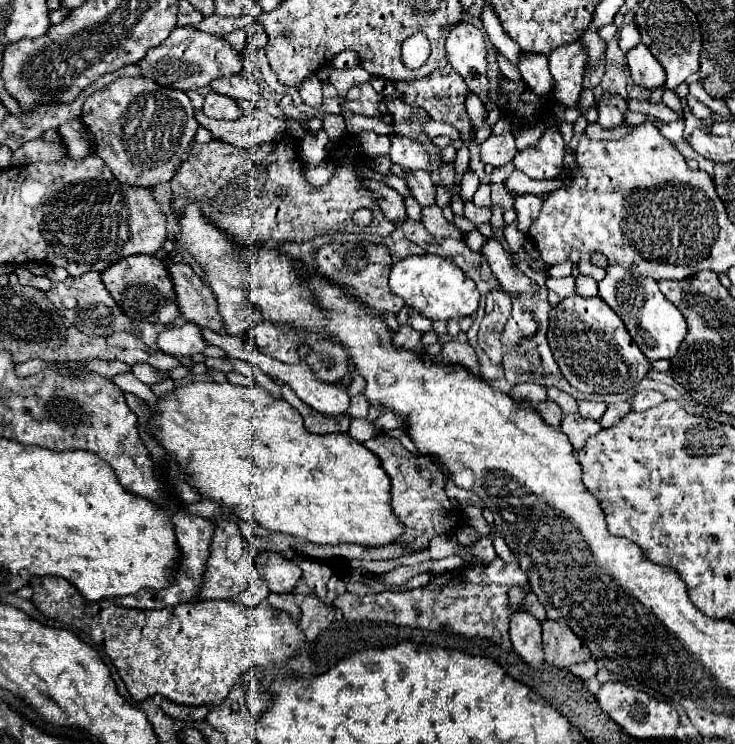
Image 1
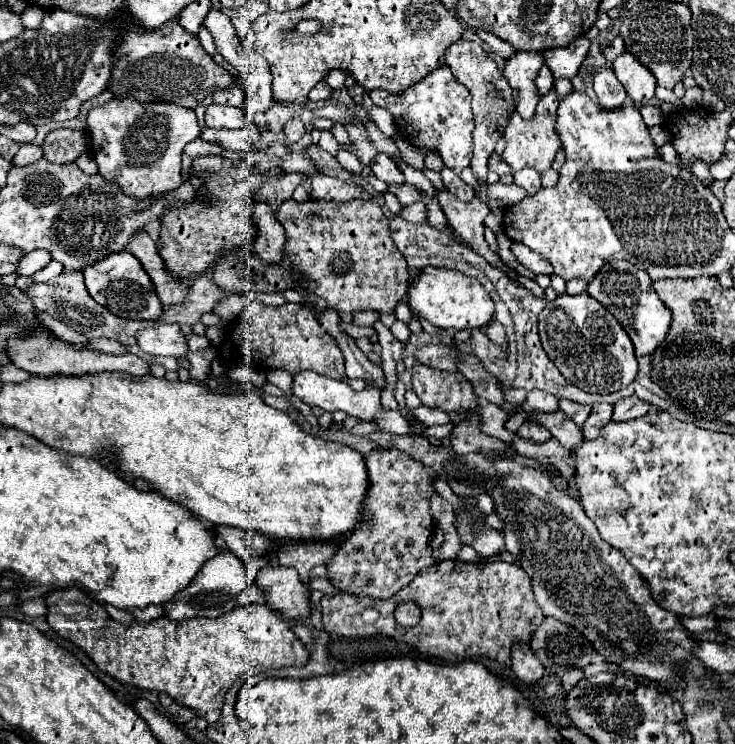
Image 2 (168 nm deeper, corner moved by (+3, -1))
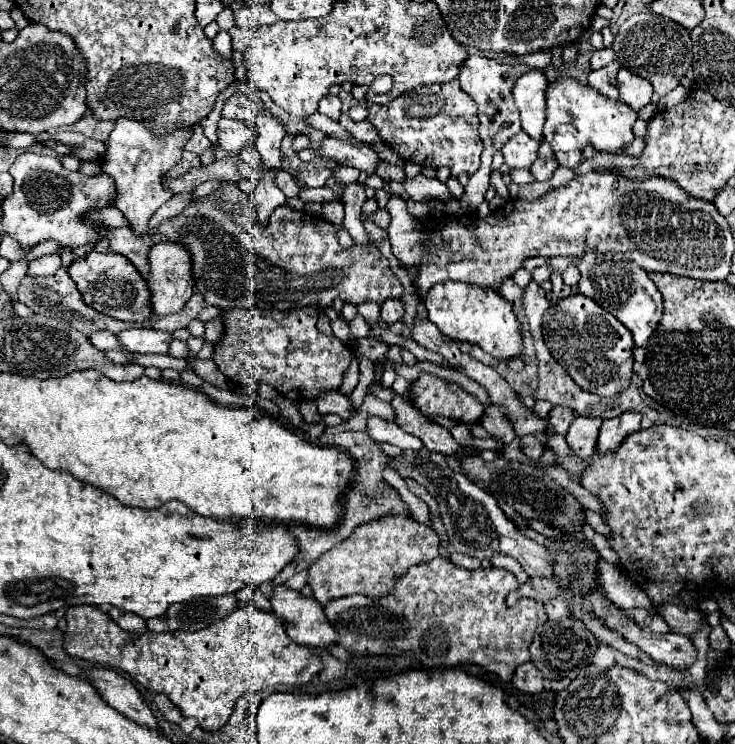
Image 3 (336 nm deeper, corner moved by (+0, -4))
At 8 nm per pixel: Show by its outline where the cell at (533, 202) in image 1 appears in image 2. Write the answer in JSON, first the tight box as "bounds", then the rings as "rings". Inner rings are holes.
{"bounds":[514,168,540,196],"rings":[[[534,168],[518,170],[518,172],[514,172],[514,182],[516,182],[518,186],[522,186],[522,188],[532,196],[532,194],[538,192],[538,188],[540,188],[540,172],[534,170]]]}

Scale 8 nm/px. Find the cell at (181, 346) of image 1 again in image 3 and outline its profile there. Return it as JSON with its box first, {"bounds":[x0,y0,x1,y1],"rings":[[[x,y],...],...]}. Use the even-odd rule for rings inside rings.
{"bounds":[117,329,173,355],"rings":[[[129,329],[117,335],[119,341],[133,353],[159,353],[169,355],[173,333],[161,329]]]}

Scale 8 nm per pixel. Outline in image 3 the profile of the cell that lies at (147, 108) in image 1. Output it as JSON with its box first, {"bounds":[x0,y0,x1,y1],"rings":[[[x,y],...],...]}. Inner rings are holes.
{"bounds":[101,119,193,233],"rings":[[[115,119],[115,127],[105,141],[105,155],[101,161],[103,173],[113,177],[117,187],[115,207],[131,221],[133,231],[147,233],[147,221],[157,207],[173,197],[173,191],[163,185],[169,169],[173,169],[183,155],[183,147],[193,135],[193,127],[177,127],[165,135],[155,135],[149,125],[133,119]]]}

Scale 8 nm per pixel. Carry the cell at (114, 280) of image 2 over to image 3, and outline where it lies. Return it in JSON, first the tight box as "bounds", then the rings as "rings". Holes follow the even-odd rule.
{"bounds":[69,251,151,321],"rings":[[[91,251],[87,257],[73,261],[69,267],[71,279],[77,283],[83,301],[91,305],[93,309],[113,317],[113,319],[125,319],[125,321],[145,321],[151,317],[151,291],[147,281],[139,275],[139,271],[125,259],[125,255],[117,255],[113,251],[99,253]],[[125,315],[125,317],[117,317]]]}

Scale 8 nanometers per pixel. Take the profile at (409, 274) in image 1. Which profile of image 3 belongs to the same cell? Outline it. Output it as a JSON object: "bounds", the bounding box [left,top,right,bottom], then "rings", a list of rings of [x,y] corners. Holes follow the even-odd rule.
{"bounds":[425,283,521,359],"rings":[[[437,283],[429,289],[425,307],[429,313],[429,321],[435,323],[447,337],[455,341],[477,343],[481,349],[497,359],[521,355],[519,321],[511,305],[497,291],[485,291],[485,287],[469,287],[469,283]]]}

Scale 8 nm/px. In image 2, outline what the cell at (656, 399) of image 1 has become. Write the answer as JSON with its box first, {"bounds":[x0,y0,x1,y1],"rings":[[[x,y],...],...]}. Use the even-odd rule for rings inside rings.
{"bounds":[612,396,650,422],"rings":[[[630,396],[630,398],[618,400],[618,402],[614,404],[612,422],[628,422],[628,420],[634,420],[634,418],[644,416],[648,410],[650,410],[650,404],[638,400],[636,396]]]}

